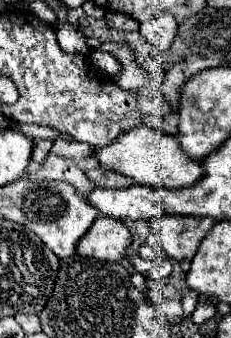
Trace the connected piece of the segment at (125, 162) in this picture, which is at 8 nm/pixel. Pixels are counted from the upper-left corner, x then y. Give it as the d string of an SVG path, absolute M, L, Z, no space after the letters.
M137 126L129 130L127 134L119 136L113 144L99 148L95 158L99 160L103 168L117 170L125 176L131 176L137 184L151 184L151 186L167 188L167 190L189 188L191 184L197 184L203 176L201 162L187 156L175 136L149 126Z

